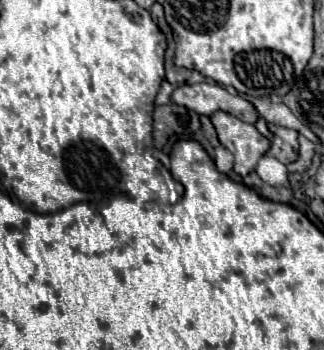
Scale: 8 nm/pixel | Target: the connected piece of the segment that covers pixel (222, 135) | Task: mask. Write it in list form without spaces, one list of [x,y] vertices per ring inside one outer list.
[[[215,112],[211,116],[211,122],[217,130],[219,142],[235,158],[233,170],[239,176],[247,176],[249,172],[253,172],[257,166],[257,160],[269,150],[271,142],[261,132],[257,132],[253,124],[241,122],[239,118],[227,112]]]

